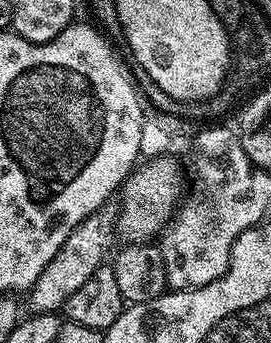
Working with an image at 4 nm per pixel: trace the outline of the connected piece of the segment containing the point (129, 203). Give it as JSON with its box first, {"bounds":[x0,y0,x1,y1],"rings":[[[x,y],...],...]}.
{"bounds":[115,155,177,244],"rings":[[[160,155],[158,159],[142,162],[129,172],[119,191],[121,212],[115,215],[115,227],[125,238],[126,244],[153,241],[160,236],[163,228],[174,218],[173,206],[177,203],[177,163],[176,158]]]}

